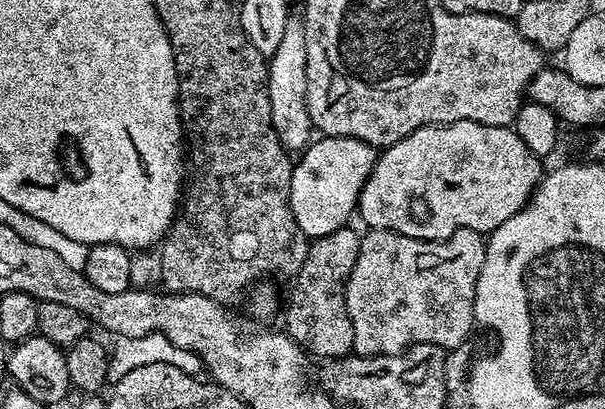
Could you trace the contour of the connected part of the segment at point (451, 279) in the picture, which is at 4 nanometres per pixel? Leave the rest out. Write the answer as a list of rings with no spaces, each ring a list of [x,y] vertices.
[[[386,228],[366,231],[345,291],[353,331],[353,352],[358,356],[390,356],[417,344],[434,344],[446,350],[462,347],[469,331],[475,328],[475,286],[479,282],[479,270],[483,270],[485,242],[482,233],[466,228],[455,230],[446,240],[407,238]]]

